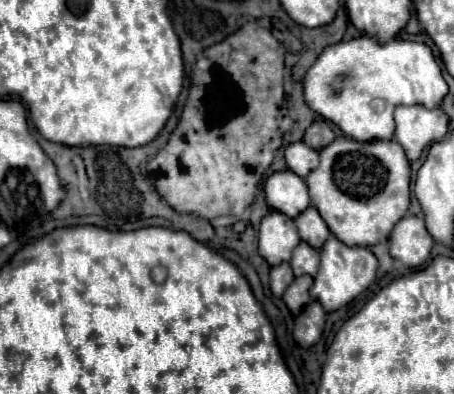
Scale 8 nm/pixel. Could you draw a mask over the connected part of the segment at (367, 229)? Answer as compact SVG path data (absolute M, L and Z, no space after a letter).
M341 137L323 147L319 155L319 167L305 181L311 205L323 215L331 233L351 247L371 247L387 241L395 223L409 209L411 169L403 147L395 141L361 143Z

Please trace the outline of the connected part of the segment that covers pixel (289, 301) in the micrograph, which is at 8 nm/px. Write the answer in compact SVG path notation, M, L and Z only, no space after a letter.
M303 275L303 277L297 277L297 279L289 285L289 289L285 291L283 301L285 301L285 305L289 307L289 311L291 311L293 315L299 315L301 309L311 303L311 295L309 295L311 283L313 283L313 277L311 277L311 275Z

